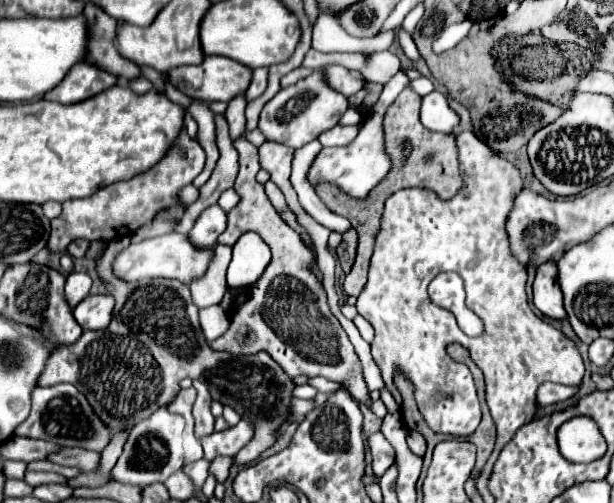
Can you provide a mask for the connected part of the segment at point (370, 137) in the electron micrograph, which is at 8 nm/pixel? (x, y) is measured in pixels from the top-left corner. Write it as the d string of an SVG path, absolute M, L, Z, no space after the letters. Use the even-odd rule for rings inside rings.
M404 71L396 73L386 85L384 91L380 95L380 99L376 101L376 105L370 109L370 115L364 119L362 129L358 133L358 137L346 145L346 147L324 147L316 159L312 161L306 179L312 183L312 187L316 187L318 183L330 183L340 187L348 197L364 201L370 191L382 183L382 179L388 175L390 167L392 167L392 159L386 151L386 141L384 141L384 129L382 129L382 121L384 121L384 113L388 111L388 105L394 103L394 99L408 87L410 79Z

